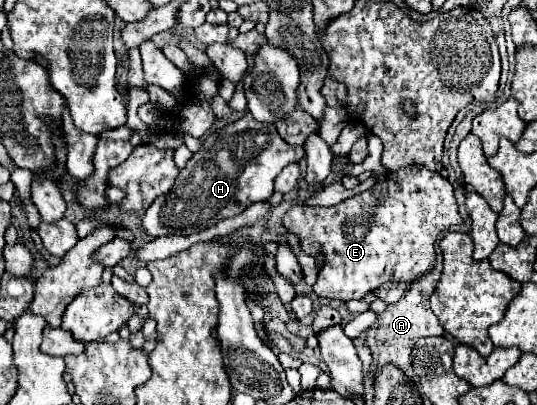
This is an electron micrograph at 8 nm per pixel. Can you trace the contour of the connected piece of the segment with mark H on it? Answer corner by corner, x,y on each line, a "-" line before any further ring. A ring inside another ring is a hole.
246,113
234,123
228,123
208,135
206,147
194,153
190,165
180,171
176,185
168,193
156,197
146,209
142,217
142,231
152,239
162,235
192,235
222,219
240,215
252,203
268,201
274,193
276,175
286,165
300,161
302,157
304,149
288,145
274,125
258,123
250,113
-
220,145
236,145
236,153
228,153
230,157
224,157
218,153

